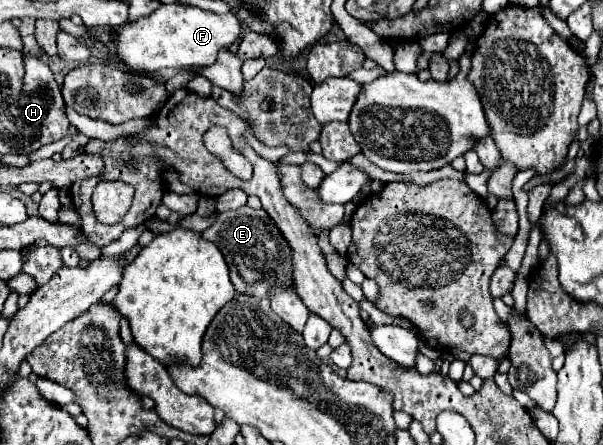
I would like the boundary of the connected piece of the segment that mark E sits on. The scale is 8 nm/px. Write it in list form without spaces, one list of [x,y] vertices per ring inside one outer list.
[[[248,205],[236,211],[216,213],[214,223],[202,231],[204,239],[218,245],[226,265],[230,269],[232,285],[238,293],[266,297],[270,287],[284,285],[292,287],[292,253],[276,225],[270,221],[264,209],[250,209]]]

